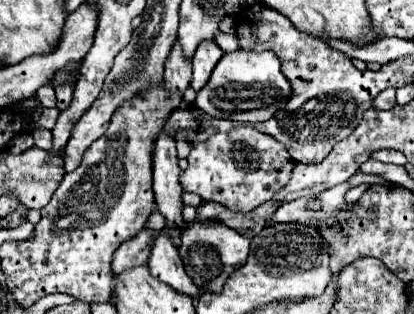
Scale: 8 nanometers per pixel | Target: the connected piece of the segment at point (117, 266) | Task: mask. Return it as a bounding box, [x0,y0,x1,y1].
[112,229,156,275]

